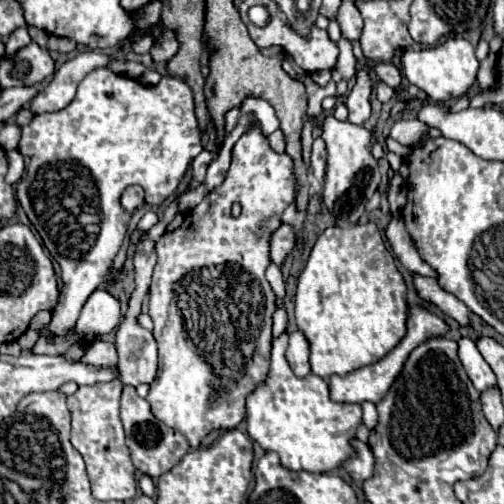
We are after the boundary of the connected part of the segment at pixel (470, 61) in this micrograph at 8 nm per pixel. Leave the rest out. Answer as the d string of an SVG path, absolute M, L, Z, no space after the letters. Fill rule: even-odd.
M450 38L444 44L422 48L422 50L406 50L402 54L402 74L410 80L410 84L424 90L428 98L438 104L466 96L476 82L478 68L480 62L474 54L474 48L464 38Z

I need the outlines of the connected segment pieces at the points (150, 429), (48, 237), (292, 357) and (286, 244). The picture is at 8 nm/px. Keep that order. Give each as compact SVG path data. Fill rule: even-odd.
M124 388L124 392L122 392L120 418L122 418L124 430L126 430L126 444L132 454L132 464L136 466L136 470L140 470L142 474L148 474L152 480L156 480L160 474L168 472L190 450L184 434L162 424L152 414L150 404L144 398L140 398L134 388Z
M96 68L84 76L78 84L76 98L64 110L54 112L54 118L38 114L30 124L20 126L20 132L22 138L18 150L30 158L30 164L16 186L16 198L42 236L44 246L62 268L62 292L52 310L50 324L46 324L40 334L64 334L74 326L88 296L102 284L102 278L112 266L128 232L130 214L120 204L124 188L140 184L144 188L146 204L158 206L174 194L194 156L202 152L200 130L194 116L194 98L188 84L174 76L164 76L158 86L142 86L140 82L118 76L108 68ZM54 162L64 162L66 166L78 164L80 168L42 168L44 164Z
M296 330L290 334L290 342L288 342L288 350L286 350L286 360L290 364L290 368L294 370L296 376L304 378L306 374L310 374L310 342L304 336L304 332Z
M282 224L274 232L274 236L270 240L270 258L272 258L272 262L282 268L284 260L290 256L290 252L296 246L298 246L298 234L296 234L296 230L290 224Z

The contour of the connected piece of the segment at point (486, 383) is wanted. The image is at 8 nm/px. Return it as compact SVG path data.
M462 336L458 340L458 356L460 356L460 362L462 362L468 378L472 380L472 384L476 386L478 392L482 392L490 386L496 386L496 376L494 376L492 368L486 364L486 360L480 356L476 344L468 336Z

